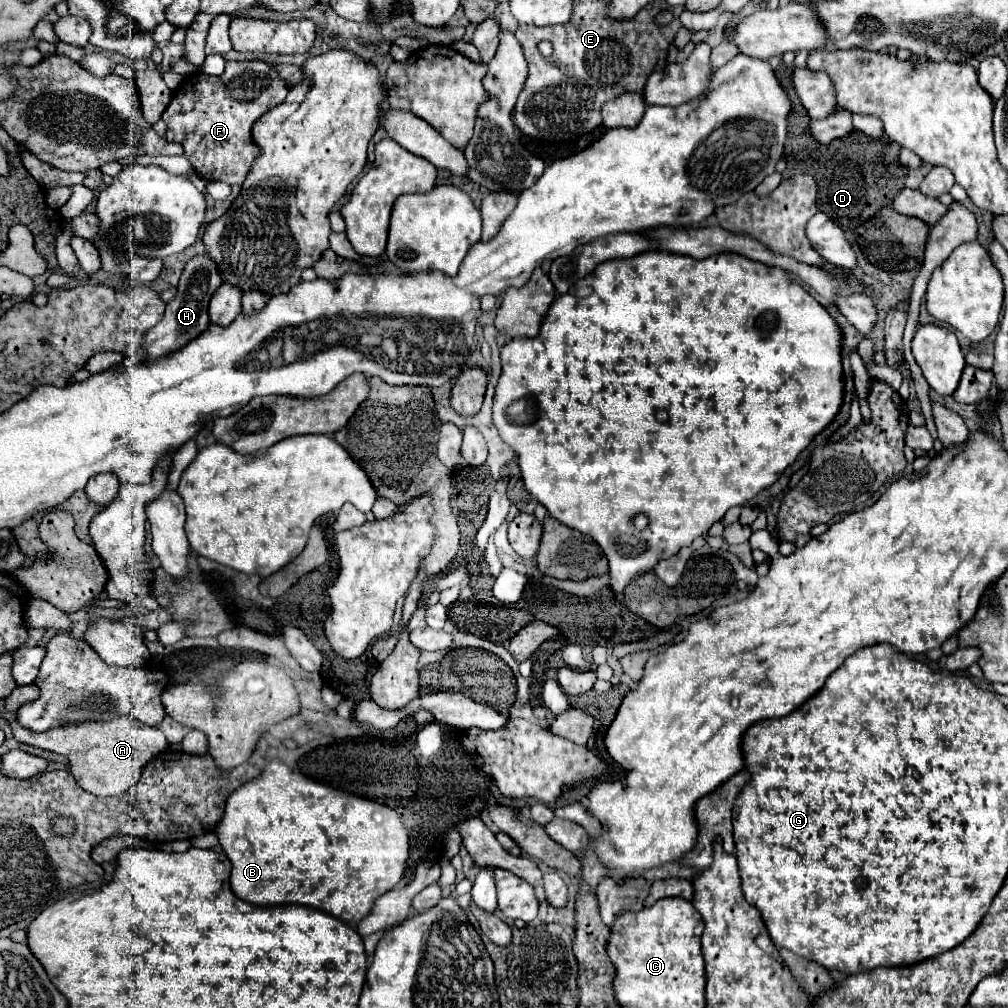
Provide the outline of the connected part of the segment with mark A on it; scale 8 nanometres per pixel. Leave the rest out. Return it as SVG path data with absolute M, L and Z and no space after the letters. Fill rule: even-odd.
M116 717L112 721L64 723L44 733L30 731L20 723L10 723L10 727L16 741L66 755L70 759L70 773L76 777L80 787L96 797L126 793L140 779L146 763L168 747L168 741L158 727L144 725L132 717Z

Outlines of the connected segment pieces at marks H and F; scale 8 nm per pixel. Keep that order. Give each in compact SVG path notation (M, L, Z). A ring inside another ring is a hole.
M196 255L194 259L190 259L182 271L182 277L178 281L178 293L176 297L166 305L166 313L164 319L154 325L152 329L148 329L148 333L144 333L142 339L142 349L146 351L146 359L144 361L154 361L160 357L166 357L168 353L174 353L182 347L186 347L192 339L196 339L200 333L204 333L210 325L208 321L208 301L214 293L216 287L220 287L222 277L220 273L216 273L216 265L212 265L212 261L208 261L208 257Z
M258 61L226 63L226 71L220 77L208 77L196 71L184 77L162 115L168 125L166 139L184 147L184 157L200 177L208 181L224 181L228 185L242 185L256 159L256 145L252 145L250 129L260 115L280 105L286 99L286 93L288 87L276 73Z

